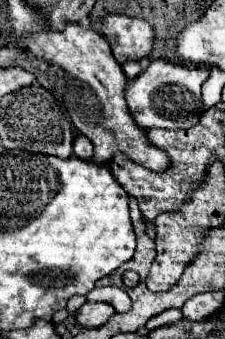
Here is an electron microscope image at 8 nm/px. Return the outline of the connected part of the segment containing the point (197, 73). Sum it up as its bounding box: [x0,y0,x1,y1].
[125,60,207,130]

